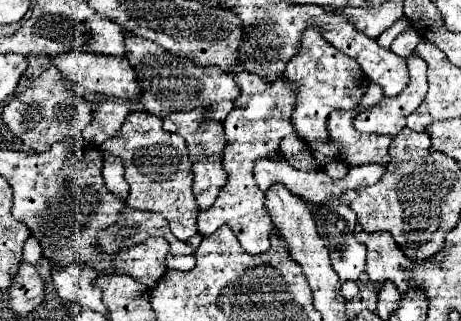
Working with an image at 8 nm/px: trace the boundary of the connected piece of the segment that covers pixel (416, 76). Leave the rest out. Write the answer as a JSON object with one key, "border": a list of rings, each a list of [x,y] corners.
{"border":[[[410,55],[406,63],[412,83],[394,99],[382,99],[378,105],[362,111],[354,123],[358,131],[398,135],[406,127],[406,117],[424,101],[428,91],[426,61]]]}

